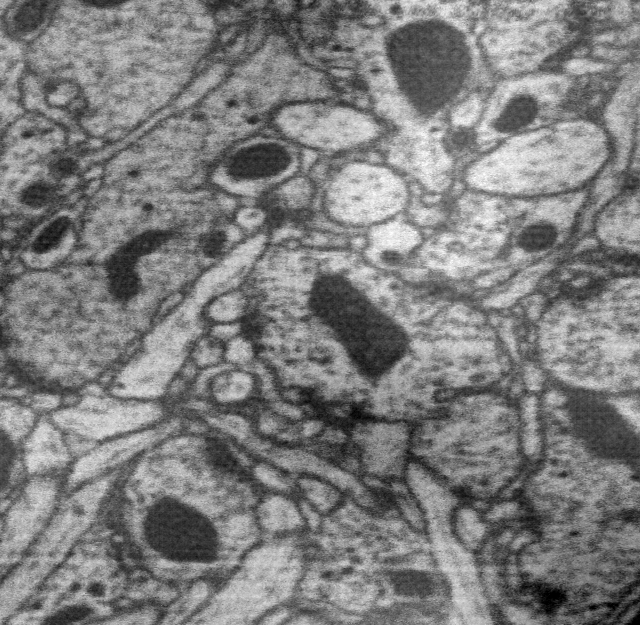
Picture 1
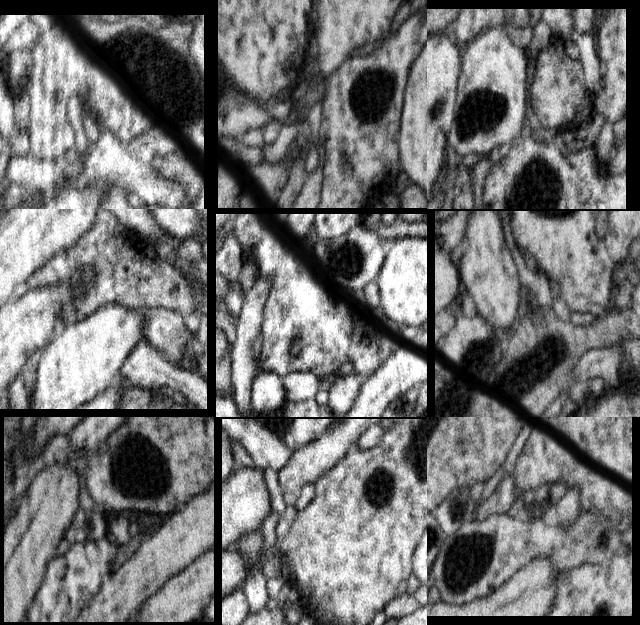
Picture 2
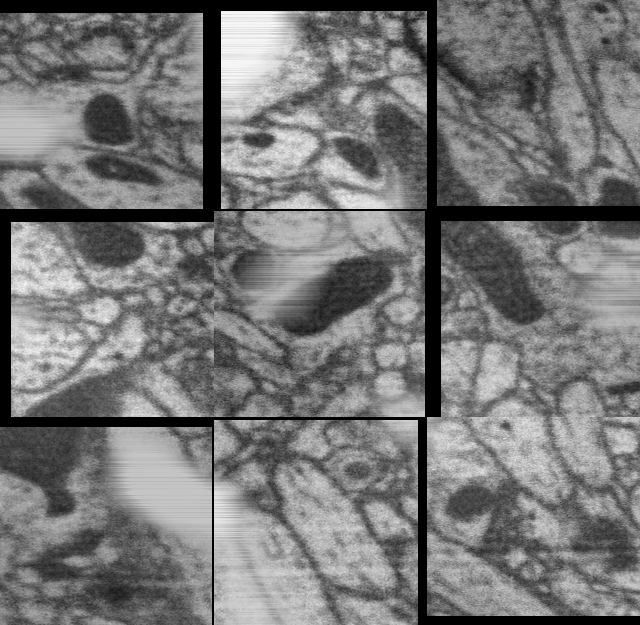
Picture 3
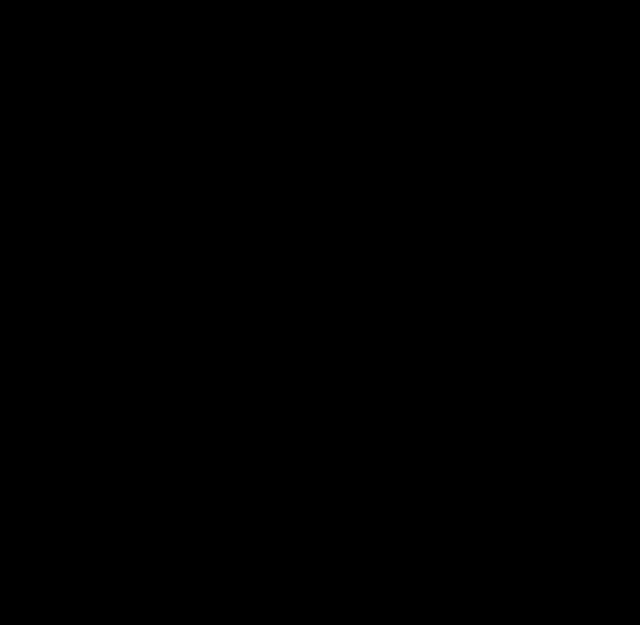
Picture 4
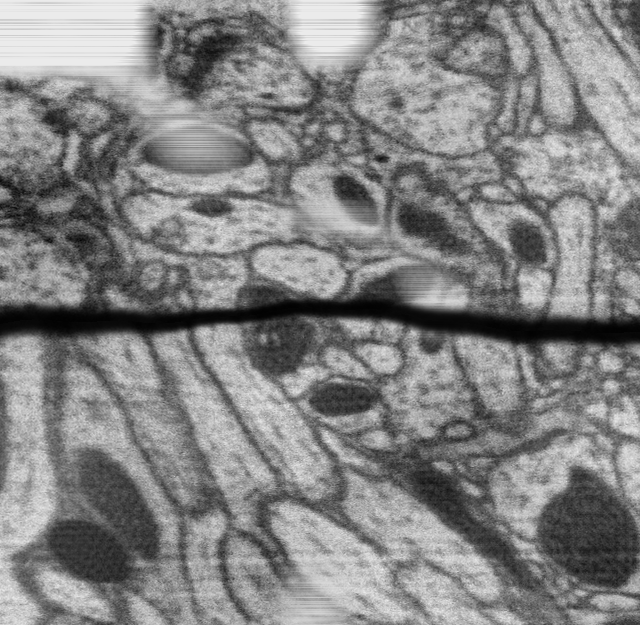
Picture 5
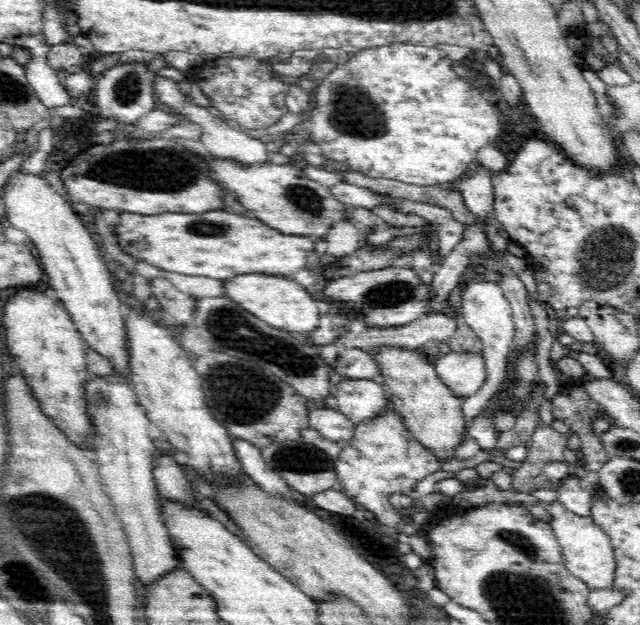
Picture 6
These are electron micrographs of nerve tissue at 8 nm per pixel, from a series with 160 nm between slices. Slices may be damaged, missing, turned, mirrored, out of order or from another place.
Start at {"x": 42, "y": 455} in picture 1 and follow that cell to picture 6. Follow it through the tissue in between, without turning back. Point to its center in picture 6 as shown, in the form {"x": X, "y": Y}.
{"x": 571, "y": 495}

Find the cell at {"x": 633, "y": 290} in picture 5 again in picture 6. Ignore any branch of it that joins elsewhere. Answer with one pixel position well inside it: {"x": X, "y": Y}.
{"x": 617, "y": 333}

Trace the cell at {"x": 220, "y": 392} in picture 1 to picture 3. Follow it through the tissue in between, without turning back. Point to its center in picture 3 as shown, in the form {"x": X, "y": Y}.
{"x": 388, "y": 385}

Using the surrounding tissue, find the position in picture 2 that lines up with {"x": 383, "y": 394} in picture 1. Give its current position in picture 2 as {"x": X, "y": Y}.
{"x": 255, "y": 238}

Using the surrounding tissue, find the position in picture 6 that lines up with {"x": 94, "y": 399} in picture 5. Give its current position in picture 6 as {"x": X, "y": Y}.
{"x": 45, "y": 455}

